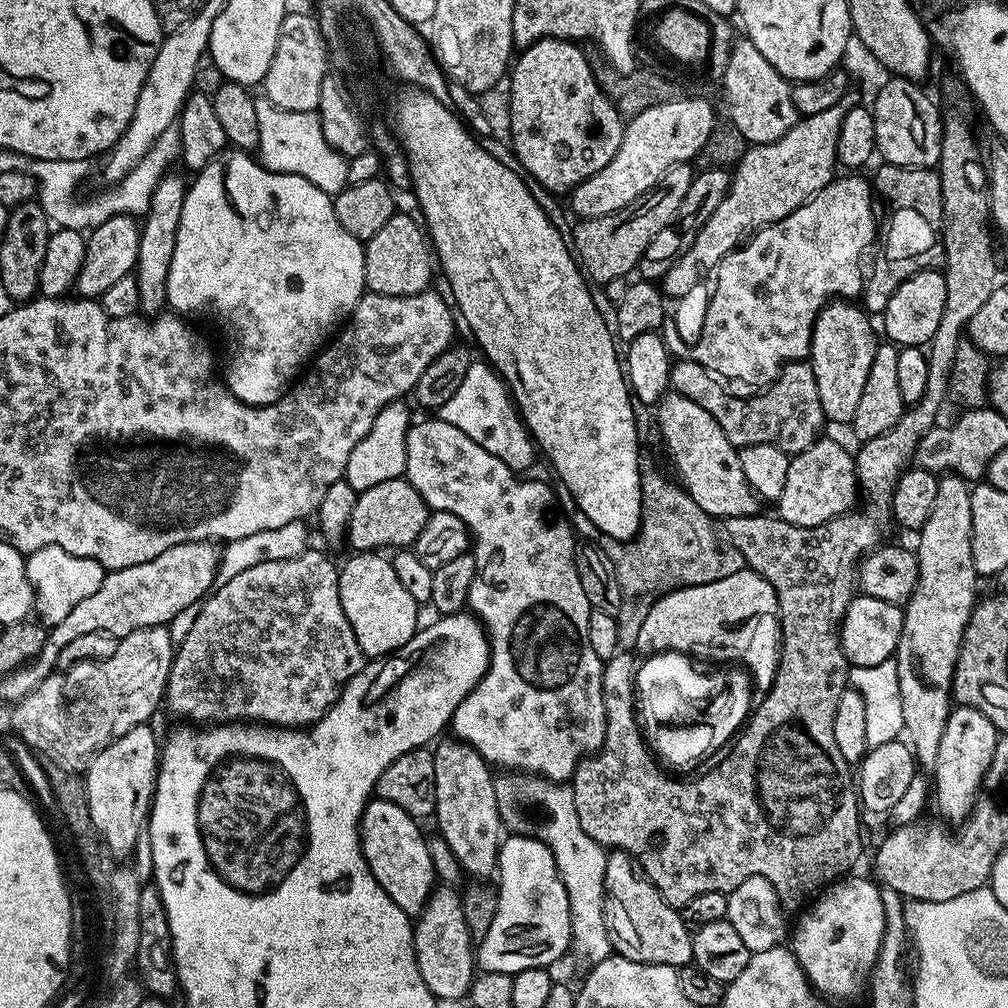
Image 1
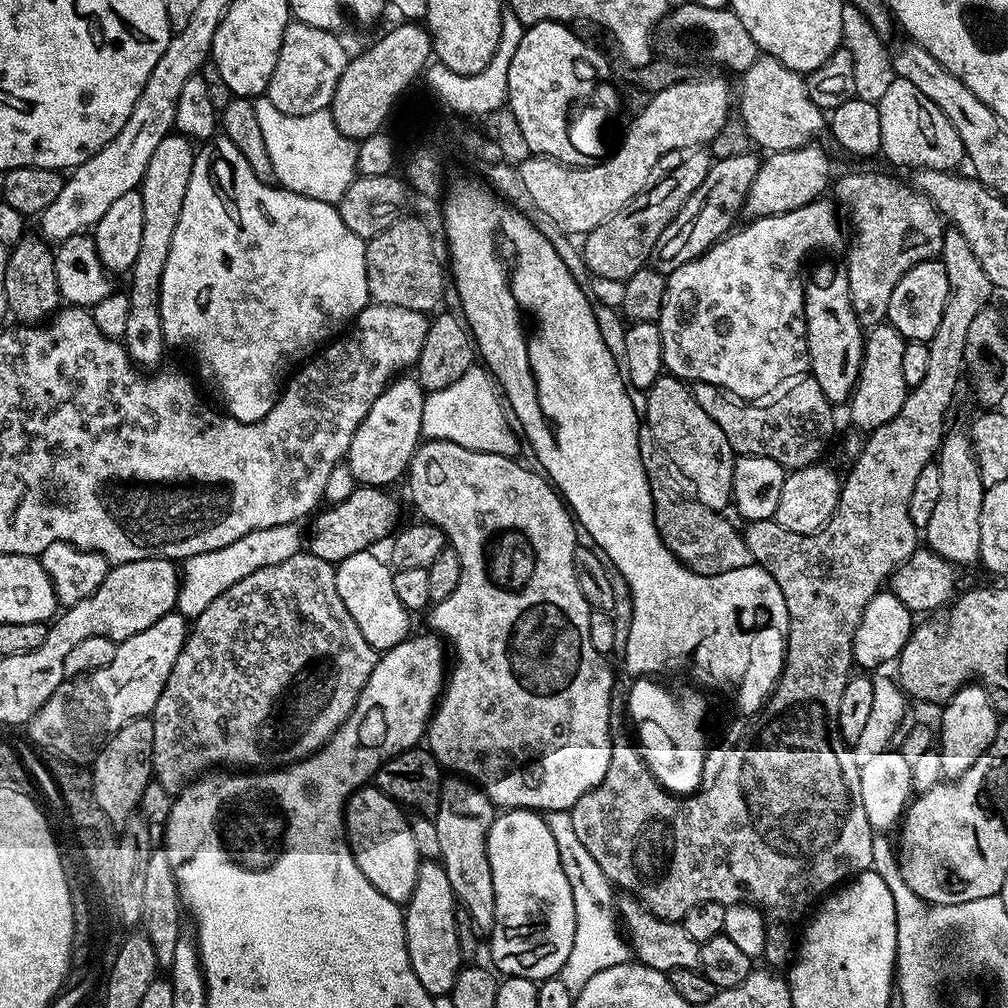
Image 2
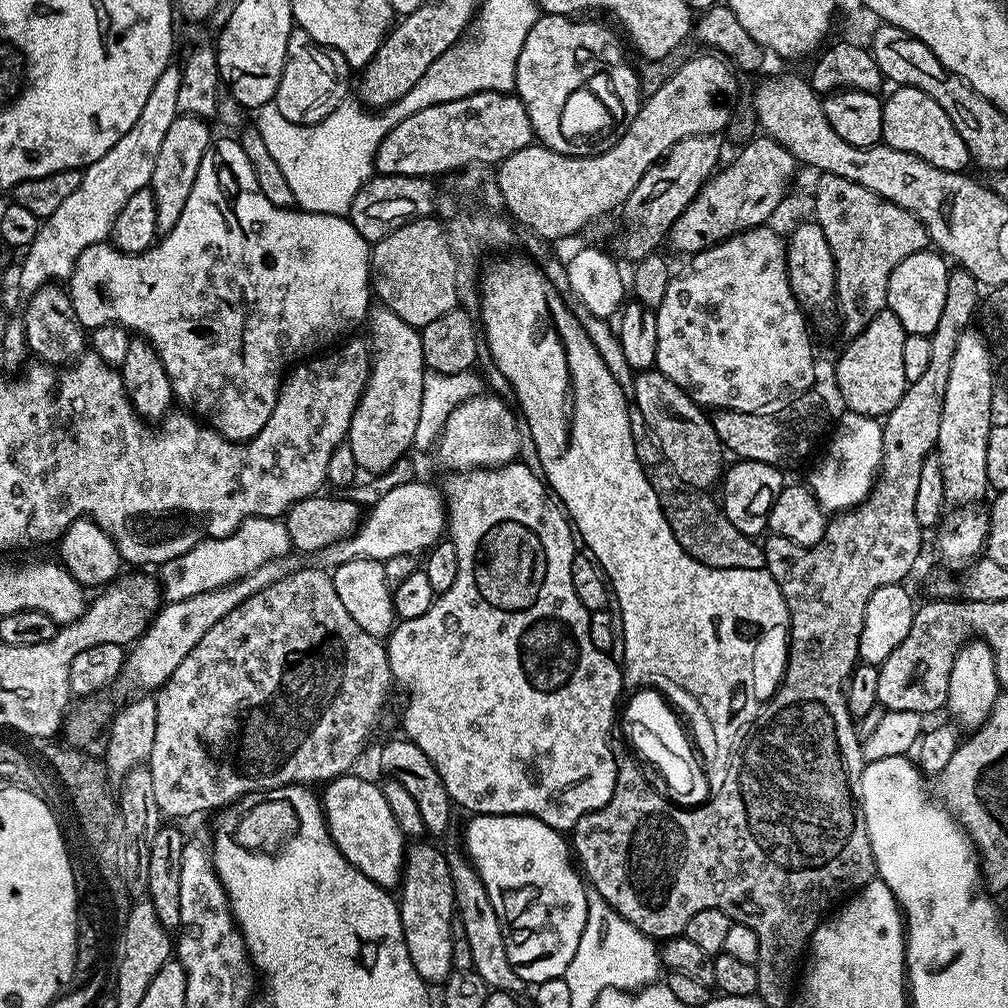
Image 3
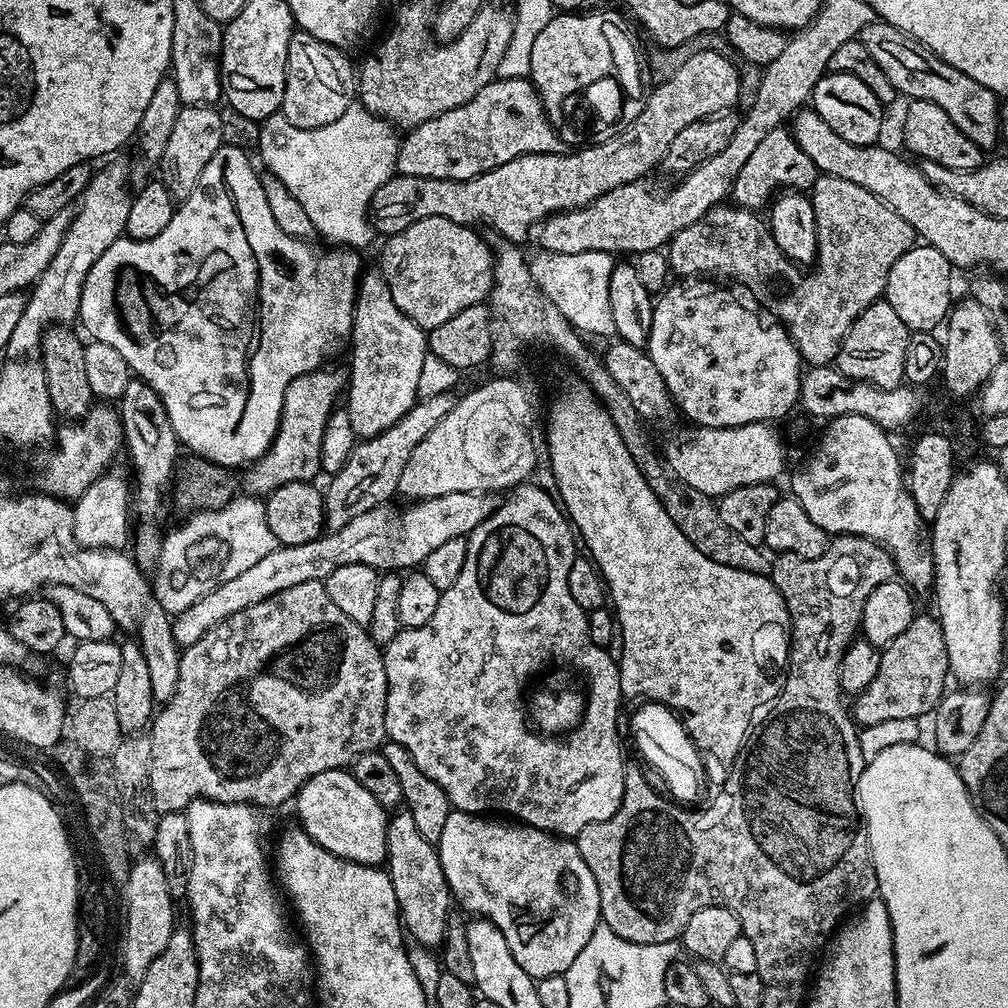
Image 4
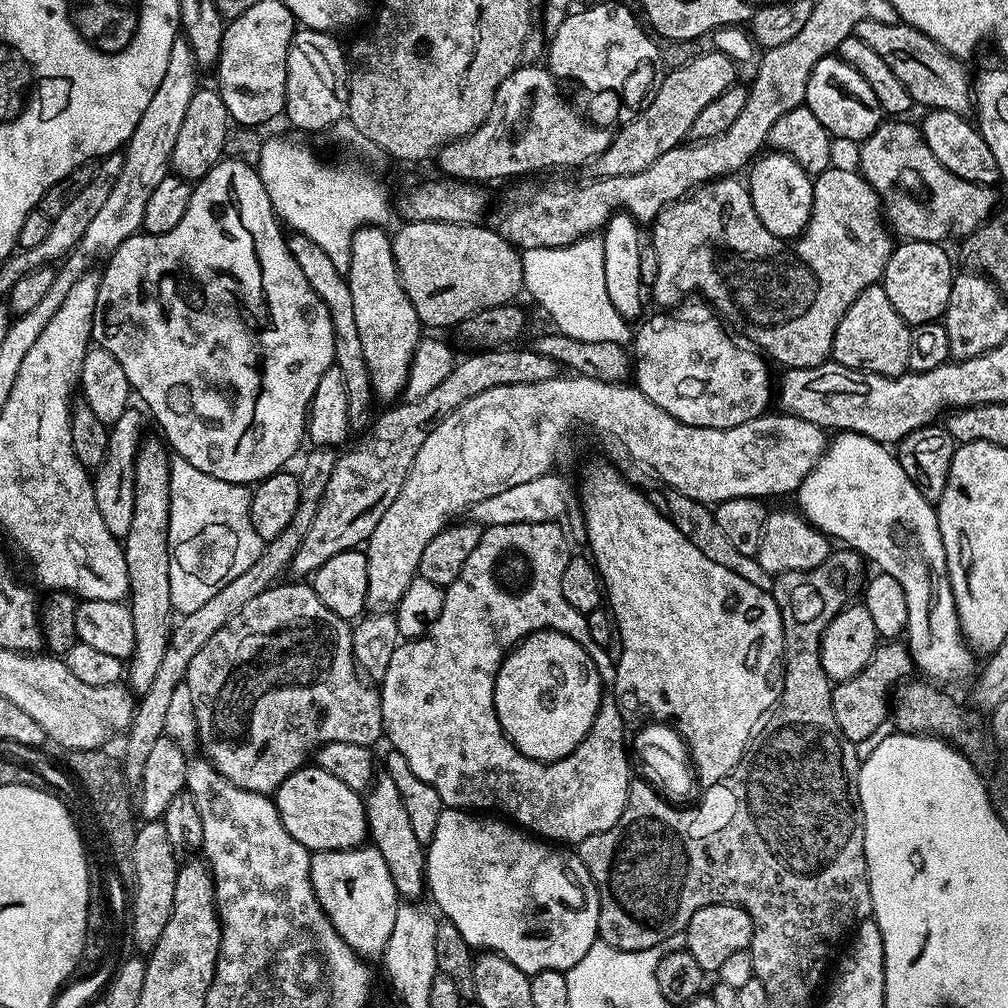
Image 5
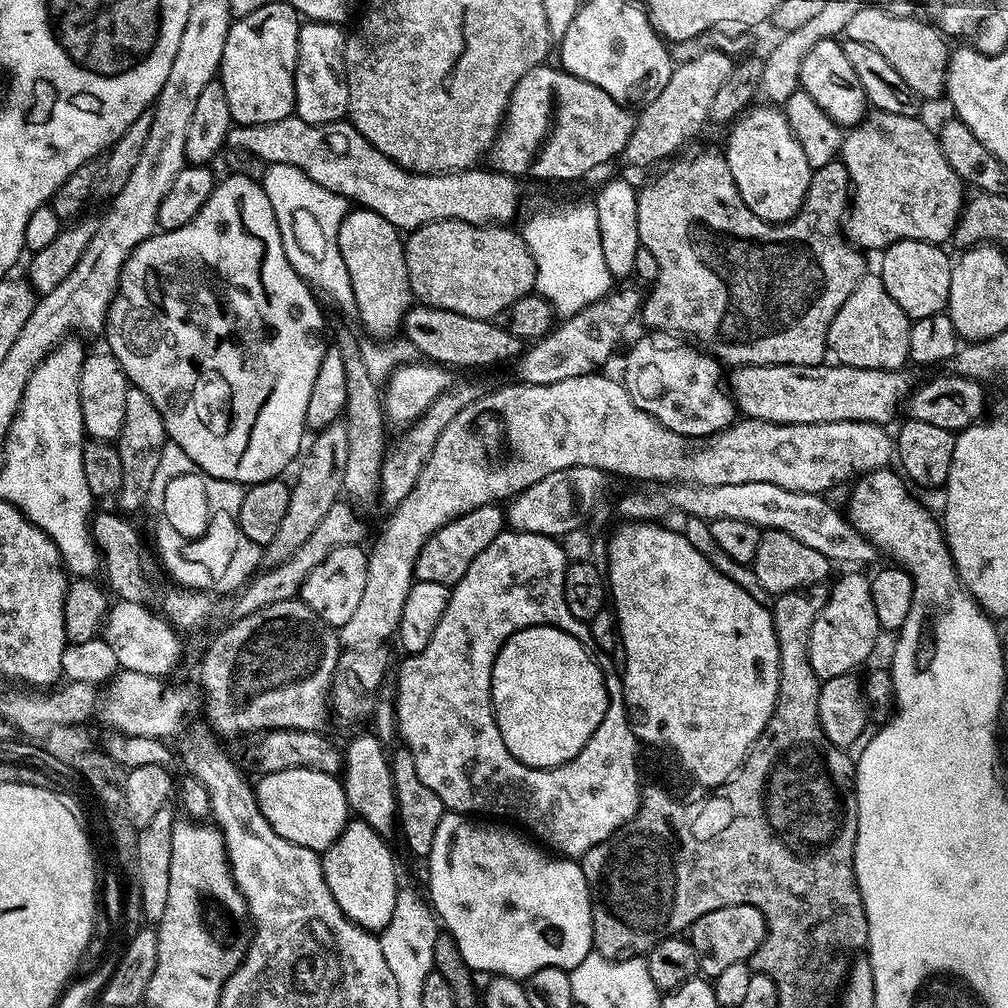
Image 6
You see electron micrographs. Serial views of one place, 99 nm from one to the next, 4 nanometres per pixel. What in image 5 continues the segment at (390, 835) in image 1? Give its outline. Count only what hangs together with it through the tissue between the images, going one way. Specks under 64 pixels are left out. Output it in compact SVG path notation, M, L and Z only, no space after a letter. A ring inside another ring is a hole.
M315 766L300 768L276 788L274 799L282 826L311 853L341 852L365 843L368 823L361 793L350 790L346 782L338 782L338 778L326 774L326 770Z

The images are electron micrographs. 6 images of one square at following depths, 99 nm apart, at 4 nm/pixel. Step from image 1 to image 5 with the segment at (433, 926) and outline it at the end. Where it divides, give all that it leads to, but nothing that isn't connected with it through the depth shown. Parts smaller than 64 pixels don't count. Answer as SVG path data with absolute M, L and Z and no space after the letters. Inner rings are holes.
M386 774L377 775L363 801L371 847L382 854L386 870L390 870L390 878L396 887L397 897L408 902L419 901L419 896L426 892L426 846L418 842L414 835L410 817L406 815L406 805L402 803L402 794L398 794L398 786L394 786L394 778Z

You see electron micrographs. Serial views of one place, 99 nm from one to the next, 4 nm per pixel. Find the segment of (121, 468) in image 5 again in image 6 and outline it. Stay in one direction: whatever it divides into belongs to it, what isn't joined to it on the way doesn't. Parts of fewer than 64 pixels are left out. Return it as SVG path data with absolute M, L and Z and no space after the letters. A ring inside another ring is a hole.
M129 387L126 394L126 422L120 431L118 447L122 458L122 486L118 493L119 511L133 514L148 500L152 488L156 484L158 462L162 458L164 445L169 443L168 431L162 422L162 414L158 414L158 406L142 394L142 390Z

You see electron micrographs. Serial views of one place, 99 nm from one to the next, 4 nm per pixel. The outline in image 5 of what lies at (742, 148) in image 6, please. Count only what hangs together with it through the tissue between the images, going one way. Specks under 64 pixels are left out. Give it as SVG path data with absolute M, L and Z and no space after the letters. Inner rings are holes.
M775 150L757 155L747 169L747 176L748 197L754 206L754 214L758 214L758 222L762 222L762 226L766 226L770 234L783 240L799 236L810 222L814 202L813 177L808 176L806 170L802 170L802 166L794 162L794 158Z

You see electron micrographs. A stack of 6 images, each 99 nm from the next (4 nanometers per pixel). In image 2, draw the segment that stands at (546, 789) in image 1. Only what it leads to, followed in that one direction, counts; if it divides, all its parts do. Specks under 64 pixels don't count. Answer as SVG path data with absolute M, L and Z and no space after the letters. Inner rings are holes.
M571 811L549 812L546 819L550 834L558 842L558 858L562 858L562 870L566 870L566 882L574 894L574 946L570 946L570 958L562 966L559 978L573 994L580 992L594 974L600 970L610 970L610 966L627 964L630 960L630 945L618 923L618 904L612 900L614 885L602 874L602 866L594 862L594 857L586 851L586 846L574 834Z

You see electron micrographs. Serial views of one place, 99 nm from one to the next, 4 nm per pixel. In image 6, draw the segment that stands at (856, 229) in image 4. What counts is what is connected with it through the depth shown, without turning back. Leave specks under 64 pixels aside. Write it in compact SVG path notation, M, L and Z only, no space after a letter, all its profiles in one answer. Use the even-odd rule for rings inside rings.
M700 152L697 156L688 156L685 160L676 158L667 165L661 176L656 176L645 188L639 189L638 202L638 232L640 246L650 250L654 258L658 258L658 278L651 285L652 293L647 293L642 304L642 320L648 328L657 328L660 332L681 332L684 336L693 336L695 343L701 349L707 350L724 366L743 366L746 364L819 364L828 352L828 331L830 322L834 322L834 314L842 310L842 302L850 298L850 290L858 286L858 282L866 275L864 268L865 253L856 245L848 243L842 225L850 203L850 185L848 171L843 160L837 158L826 162L826 166L815 169L812 181L806 190L806 198L793 220L784 224L771 224L758 214L754 214L742 202L738 190L734 186L734 178L730 178L730 166L723 155L716 152Z

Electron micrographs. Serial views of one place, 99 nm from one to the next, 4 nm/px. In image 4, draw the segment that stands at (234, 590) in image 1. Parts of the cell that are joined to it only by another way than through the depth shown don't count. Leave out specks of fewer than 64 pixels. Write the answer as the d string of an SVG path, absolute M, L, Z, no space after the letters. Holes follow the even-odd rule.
M322 580L301 582L298 586L290 586L290 590L282 590L282 594L274 594L262 602L254 602L254 606L246 606L246 610L238 610L238 614L228 616L218 626L214 626L198 642L187 645L180 653L178 666L178 686L168 703L153 715L150 723L150 794L154 798L154 806L162 814L165 812L182 812L190 802L195 800L217 800L227 804L255 804L265 810L273 810L279 804L293 799L300 787L314 774L322 774L322 770L335 768L347 769L353 760L362 754L377 751L385 743L386 737L386 666L381 645L368 637L367 627L342 614L338 606L334 606L330 594L326 594L326 586Z

